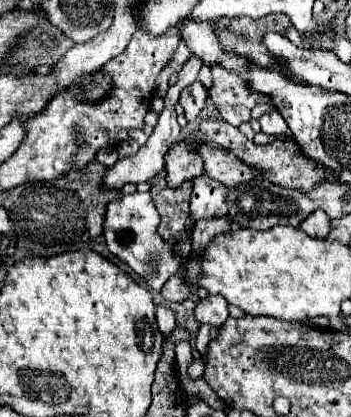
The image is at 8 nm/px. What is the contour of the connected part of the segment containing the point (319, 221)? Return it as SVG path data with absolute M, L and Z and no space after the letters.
M320 209L320 211L314 211L302 225L300 229L306 231L310 237L314 239L324 239L328 233L330 233L330 217Z

